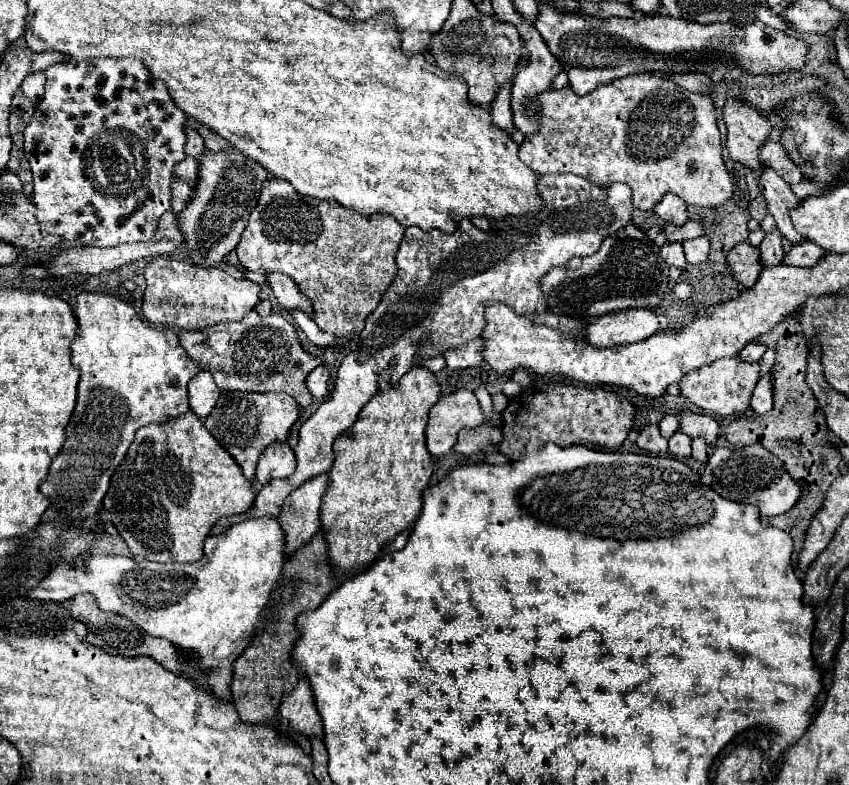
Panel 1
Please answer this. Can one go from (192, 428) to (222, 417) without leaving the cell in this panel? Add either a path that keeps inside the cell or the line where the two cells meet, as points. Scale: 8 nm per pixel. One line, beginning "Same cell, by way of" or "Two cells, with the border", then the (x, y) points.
Two cells, with the border (203, 421), (208, 432), (216, 438), (220, 446), (223, 446), (240, 465), (244, 476), (250, 482), (256, 484)

